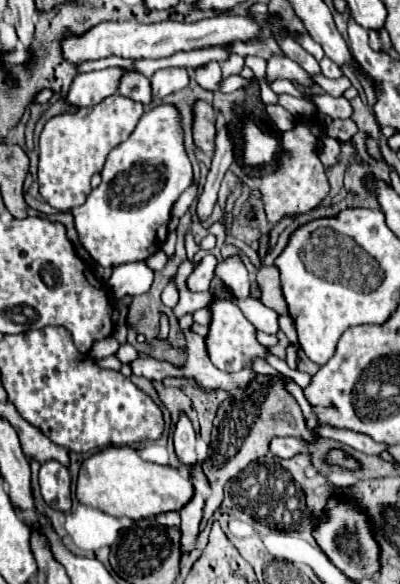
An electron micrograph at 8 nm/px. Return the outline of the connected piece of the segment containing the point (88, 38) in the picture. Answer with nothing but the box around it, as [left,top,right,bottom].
[63,16,261,62]

